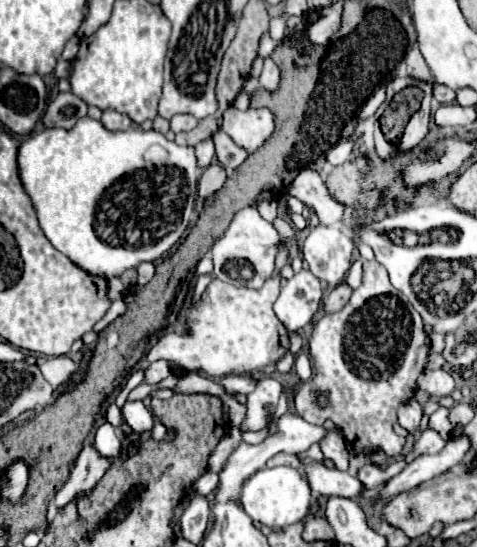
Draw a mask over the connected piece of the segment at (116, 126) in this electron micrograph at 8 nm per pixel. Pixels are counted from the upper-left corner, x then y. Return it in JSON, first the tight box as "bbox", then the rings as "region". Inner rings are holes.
{"bbox":[100,110,132,132],"region":[[[104,110],[100,122],[104,124],[106,130],[110,132],[118,132],[118,130],[128,130],[132,126],[132,120],[120,112],[114,112],[114,110]]]}

